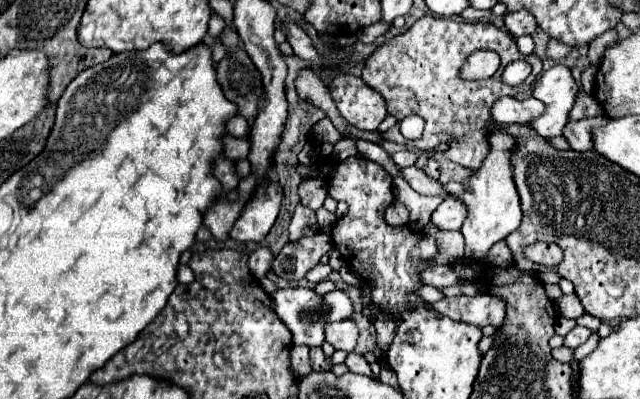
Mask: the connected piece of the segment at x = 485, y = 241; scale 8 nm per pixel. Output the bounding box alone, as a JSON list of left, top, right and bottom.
[460,131,522,259]

